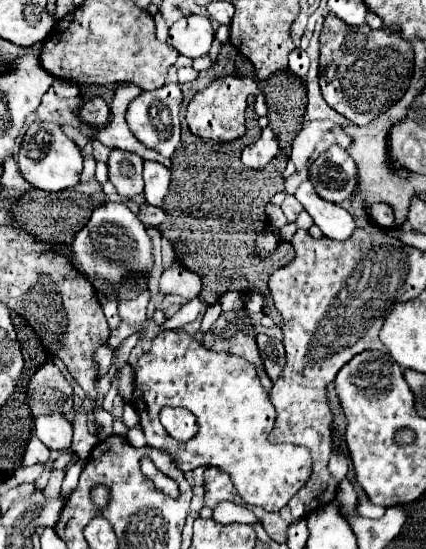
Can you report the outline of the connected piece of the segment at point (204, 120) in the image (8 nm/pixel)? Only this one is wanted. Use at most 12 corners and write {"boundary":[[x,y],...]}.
{"boundary":[[215,79],[187,107],[191,133],[231,143],[245,133],[247,97],[266,116],[255,79]]}

